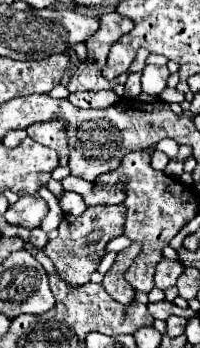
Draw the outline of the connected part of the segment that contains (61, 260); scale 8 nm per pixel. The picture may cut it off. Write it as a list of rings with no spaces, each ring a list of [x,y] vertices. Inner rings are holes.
[[[96,205],[96,207],[88,207],[82,215],[78,217],[64,217],[60,227],[58,227],[58,237],[52,239],[46,247],[44,253],[52,259],[52,263],[56,265],[56,269],[60,271],[62,279],[68,281],[70,285],[78,287],[90,281],[90,275],[96,271],[102,255],[104,255],[104,247],[110,239],[122,235],[122,223],[124,223],[124,211],[122,205]],[[100,231],[100,241],[96,243],[96,247],[86,245],[88,243],[88,235]]]

